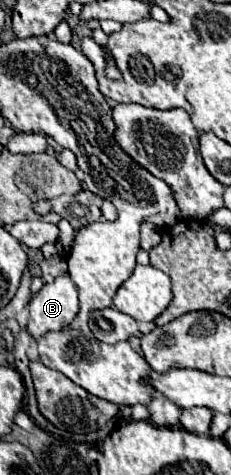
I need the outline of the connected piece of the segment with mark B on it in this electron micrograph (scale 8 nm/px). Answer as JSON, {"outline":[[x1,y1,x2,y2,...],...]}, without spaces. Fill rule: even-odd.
{"outline":[[59,276,53,284,45,284,29,300,27,332,39,340,47,332,63,330,79,312,77,286,69,276]]}

